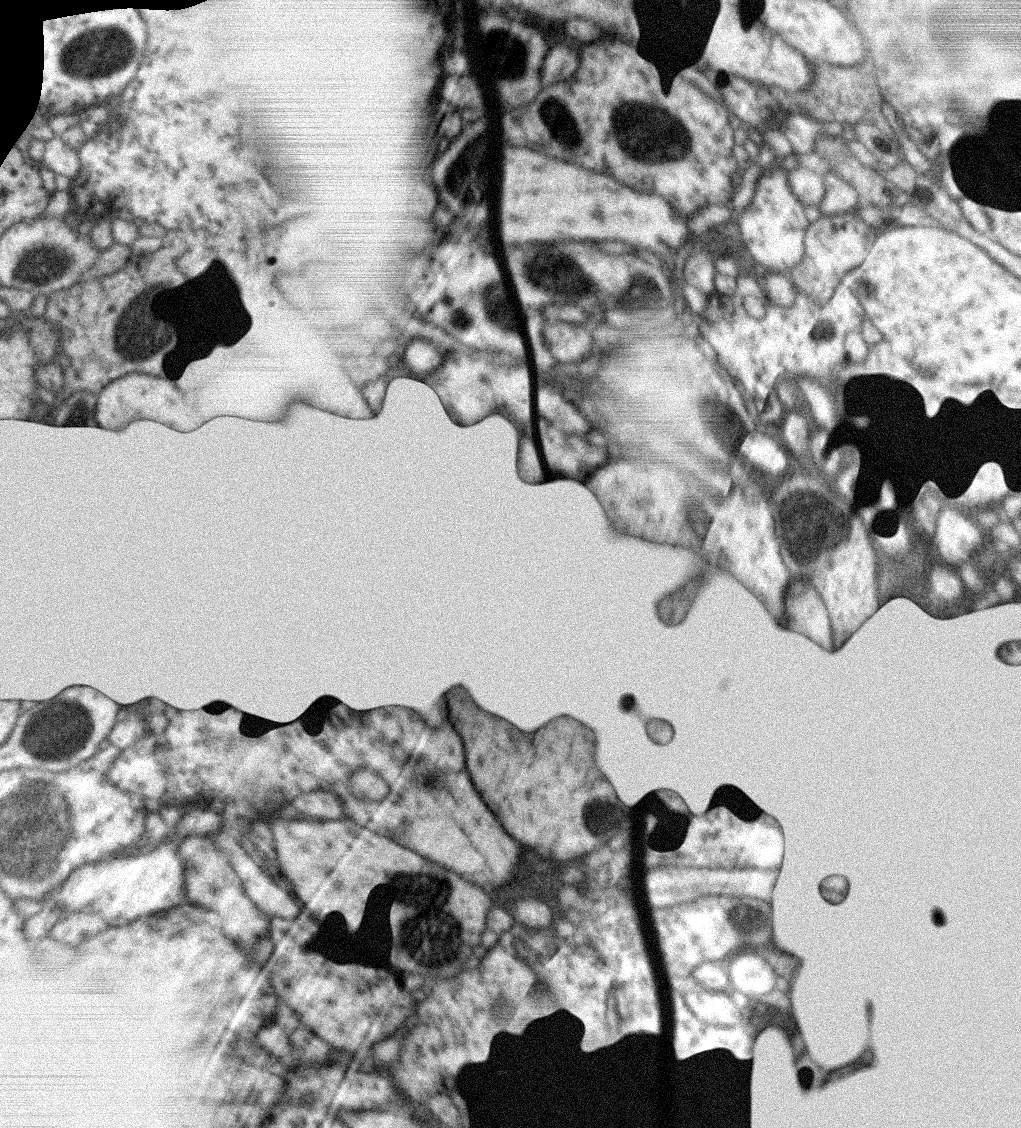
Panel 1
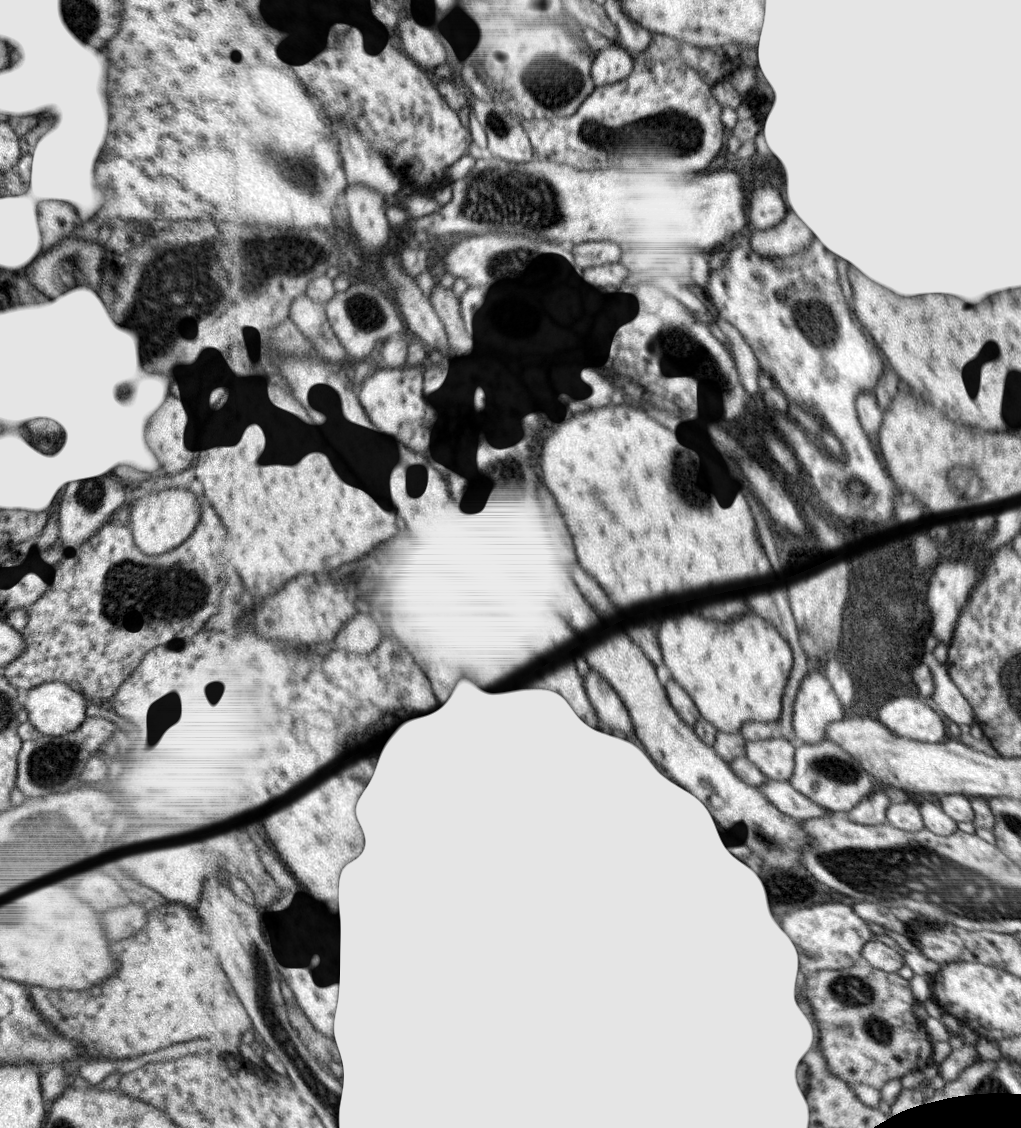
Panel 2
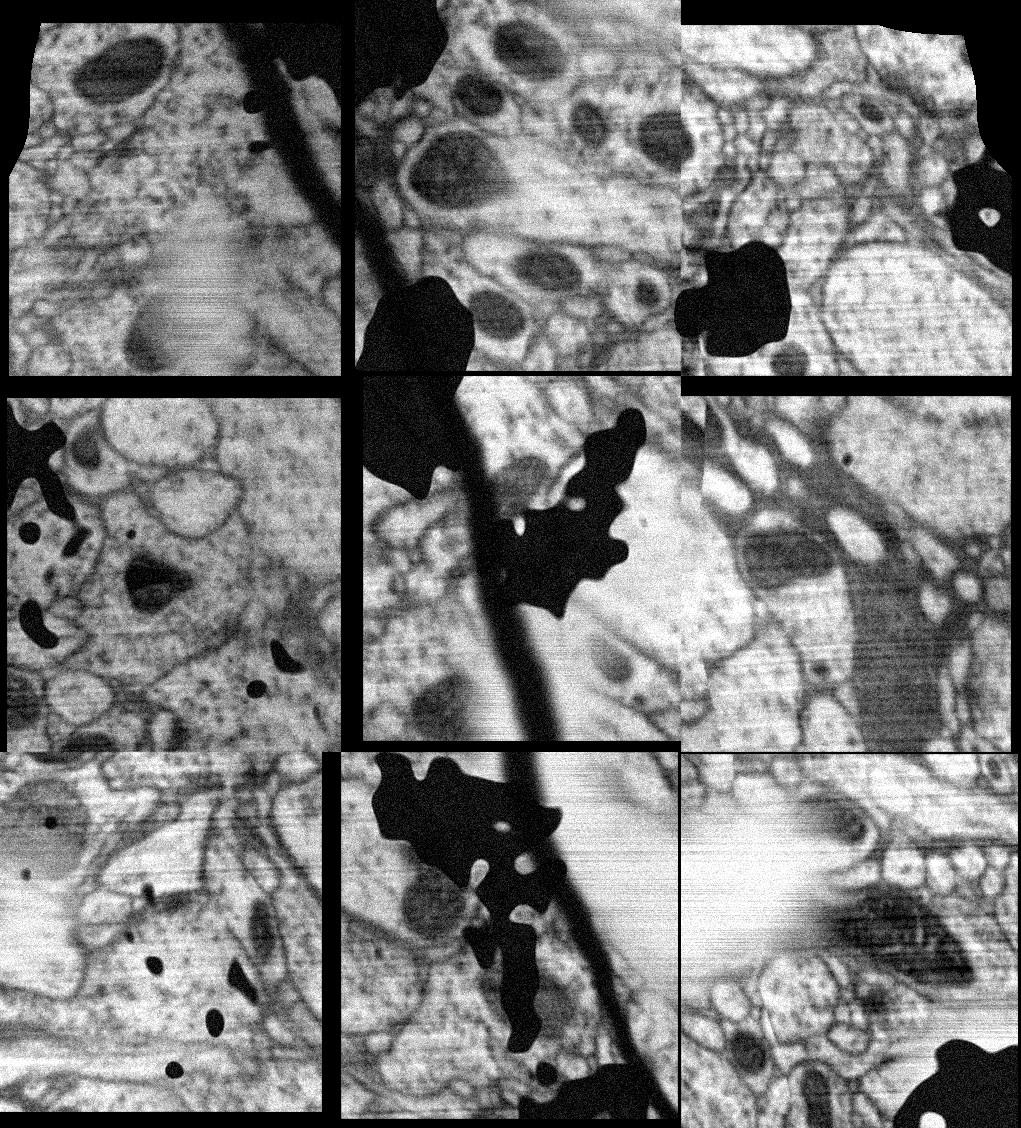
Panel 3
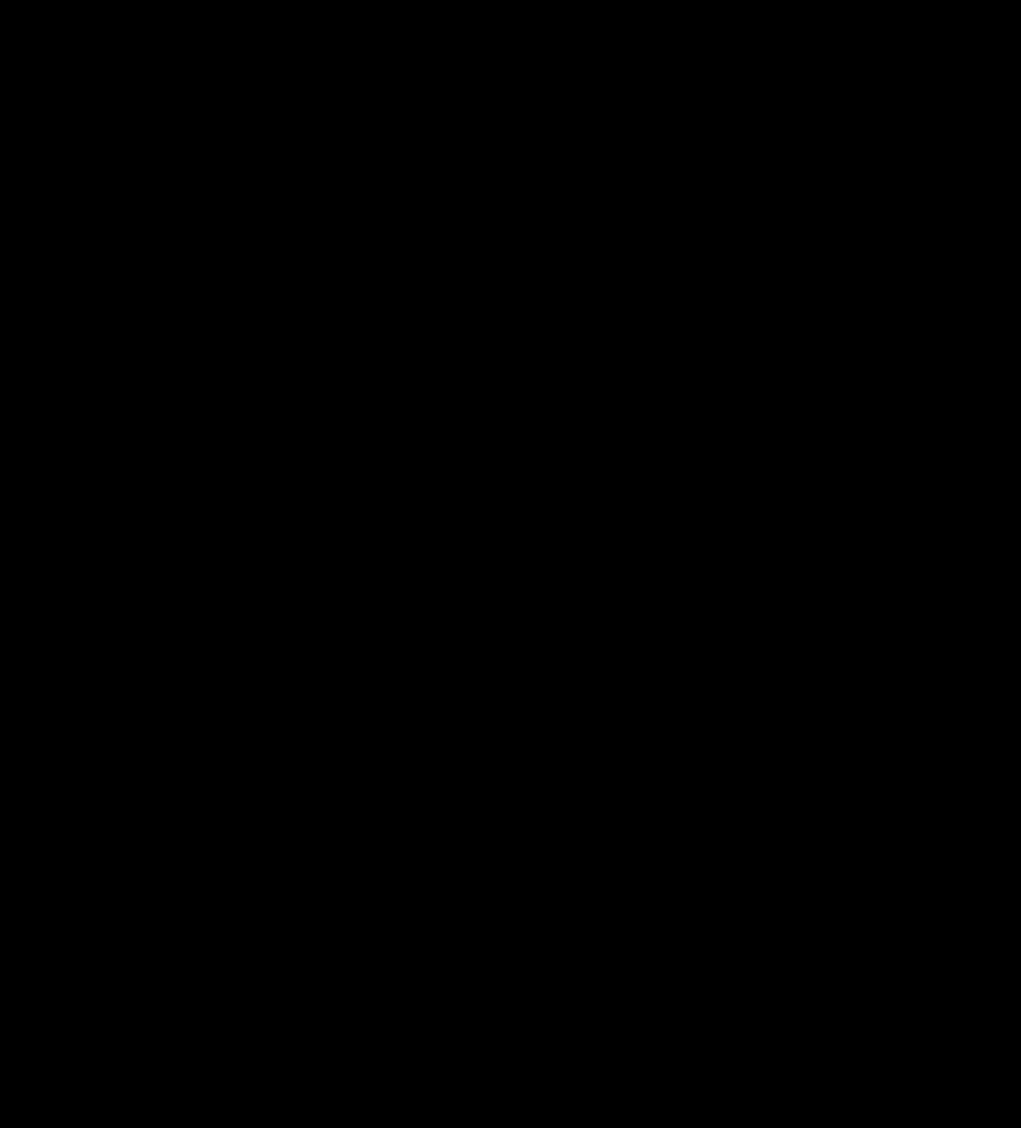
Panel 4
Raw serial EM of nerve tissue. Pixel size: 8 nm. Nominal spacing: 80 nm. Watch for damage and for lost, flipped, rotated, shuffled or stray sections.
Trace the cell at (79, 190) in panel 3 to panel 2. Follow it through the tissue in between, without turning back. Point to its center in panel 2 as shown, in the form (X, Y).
(2, 146)

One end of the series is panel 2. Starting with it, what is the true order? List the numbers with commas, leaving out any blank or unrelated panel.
2, 3, 1

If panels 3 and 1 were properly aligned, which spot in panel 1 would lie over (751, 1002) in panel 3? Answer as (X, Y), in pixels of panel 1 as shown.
(775, 977)

